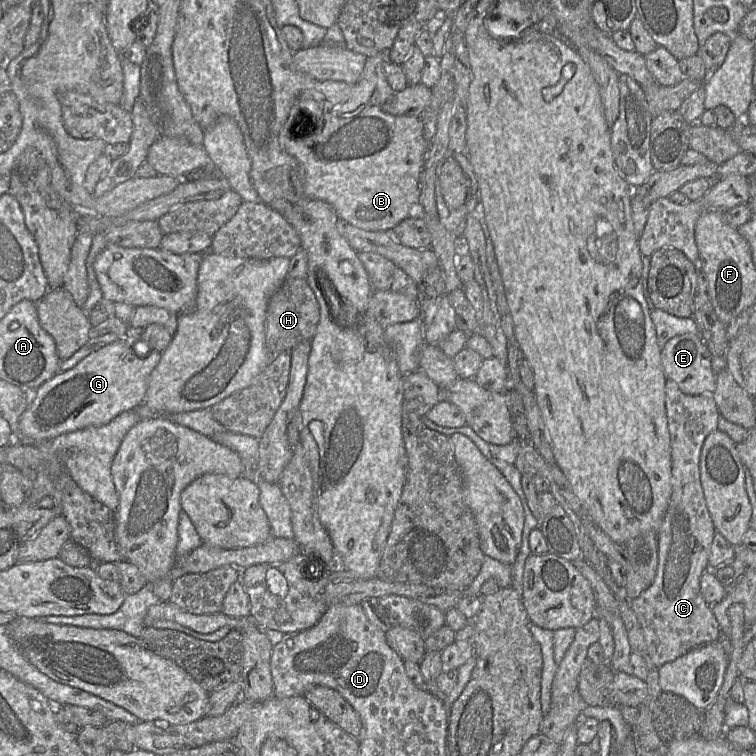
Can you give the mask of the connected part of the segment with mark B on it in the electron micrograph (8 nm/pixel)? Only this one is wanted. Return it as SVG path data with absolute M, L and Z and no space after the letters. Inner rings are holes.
M387 53L368 58L362 77L353 87L351 97L333 110L325 110L325 115L300 115L303 111L294 107L286 117L279 134L281 148L295 158L304 169L304 194L309 198L329 203L341 220L366 231L392 231L410 216L423 216L424 210L418 202L422 171L430 145L424 137L421 118L395 116L384 110L387 101L395 94L384 72L387 61ZM299 116L306 117L299 121L301 129L311 118L314 119L313 125L304 132L293 130Z

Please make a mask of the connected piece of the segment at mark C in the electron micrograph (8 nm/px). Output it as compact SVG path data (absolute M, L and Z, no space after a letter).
M666 379L665 383L665 409L667 415L668 422L668 430L670 435L670 447L671 447L671 496L669 500L669 504L665 515L663 517L660 528L657 531L657 541L658 541L658 567L655 578L652 584L641 593L639 597L630 601L630 606L634 611L636 618L641 626L644 640L649 652L649 655L653 661L653 663L659 668L666 663L672 662L677 658L687 654L690 650L700 647L702 645L718 641L721 637L721 631L719 628L719 624L715 615L713 614L710 606L704 600L701 592L700 592L700 579L702 574L707 570L712 570L708 567L708 557L710 552L711 543L713 541L716 530L714 528L713 522L711 520L709 511L707 509L707 505L705 502L703 489L700 481L700 454L702 450L702 446L706 437L717 429L718 419L719 419L719 411L715 404L715 401L712 397L712 394L700 394L700 395L686 395L681 392L677 386L677 384L669 379Z

